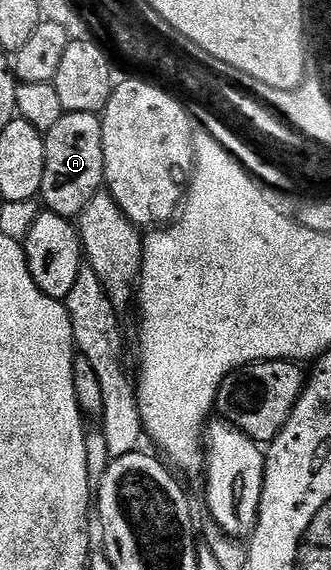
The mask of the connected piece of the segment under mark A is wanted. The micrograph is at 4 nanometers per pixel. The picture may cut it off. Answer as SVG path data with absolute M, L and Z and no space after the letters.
M65 113L52 127L44 134L46 144L46 162L44 163L43 185L40 194L40 201L49 212L78 219L92 197L104 189L106 172L104 171L104 135L102 134L102 119L97 113Z

